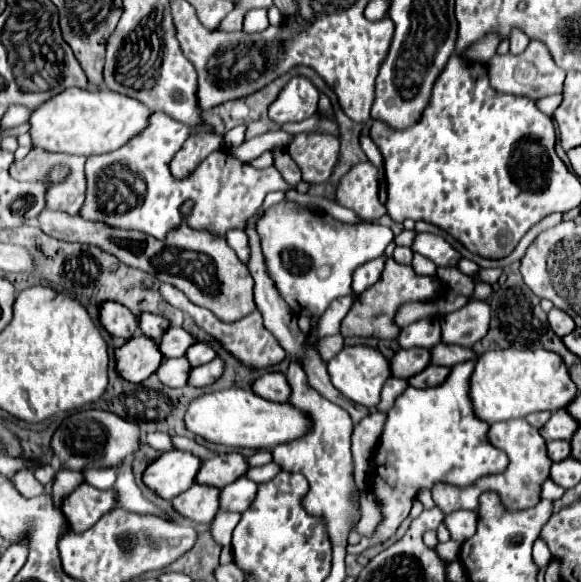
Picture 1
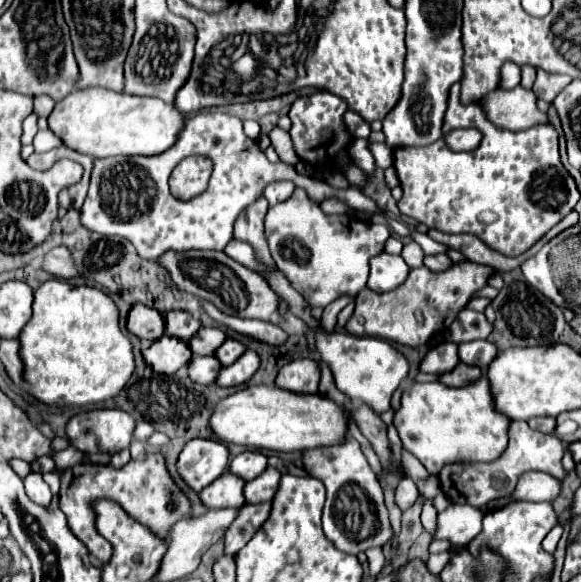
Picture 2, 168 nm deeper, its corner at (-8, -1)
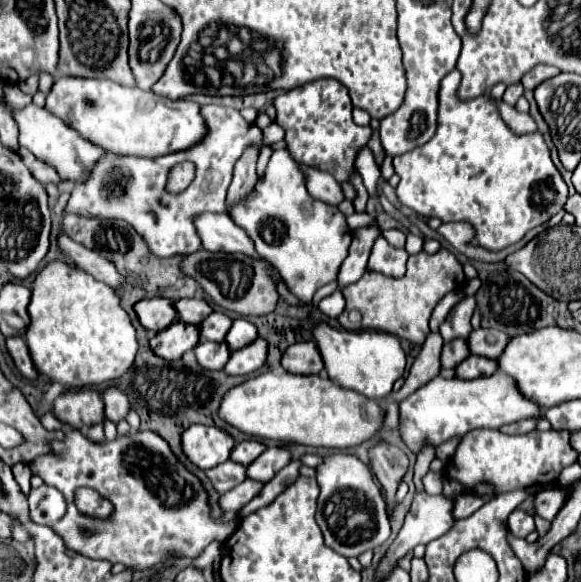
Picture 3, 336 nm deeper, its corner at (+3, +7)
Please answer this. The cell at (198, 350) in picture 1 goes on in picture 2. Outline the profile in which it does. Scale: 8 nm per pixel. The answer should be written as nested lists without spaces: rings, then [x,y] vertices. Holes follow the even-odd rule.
[[[225,339],[223,345],[215,351],[215,357],[221,361],[223,367],[227,367],[227,365],[231,365],[235,359],[239,359],[239,355],[241,355],[243,351],[245,351],[245,347],[243,347],[239,341],[235,341],[235,339]]]

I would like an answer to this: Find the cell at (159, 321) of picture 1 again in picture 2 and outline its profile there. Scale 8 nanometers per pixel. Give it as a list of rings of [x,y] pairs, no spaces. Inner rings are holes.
[[[169,311],[165,315],[165,331],[167,331],[167,335],[175,335],[181,341],[189,341],[197,333],[199,327],[201,327],[201,323],[193,315],[189,315],[185,311]]]

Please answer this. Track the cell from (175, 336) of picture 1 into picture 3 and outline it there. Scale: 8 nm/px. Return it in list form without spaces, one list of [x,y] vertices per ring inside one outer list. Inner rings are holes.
[[[214,311],[200,323],[200,337],[206,341],[224,341],[224,333],[232,327],[232,319],[224,313]]]

